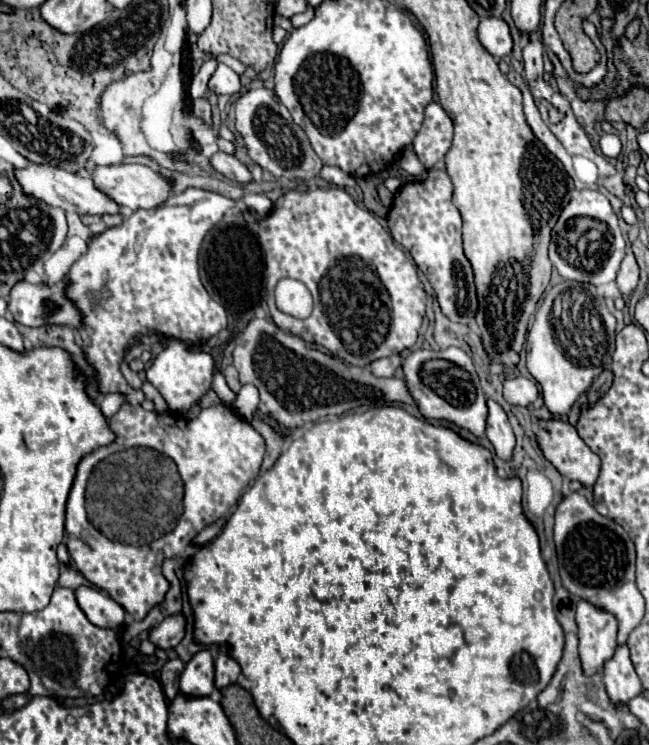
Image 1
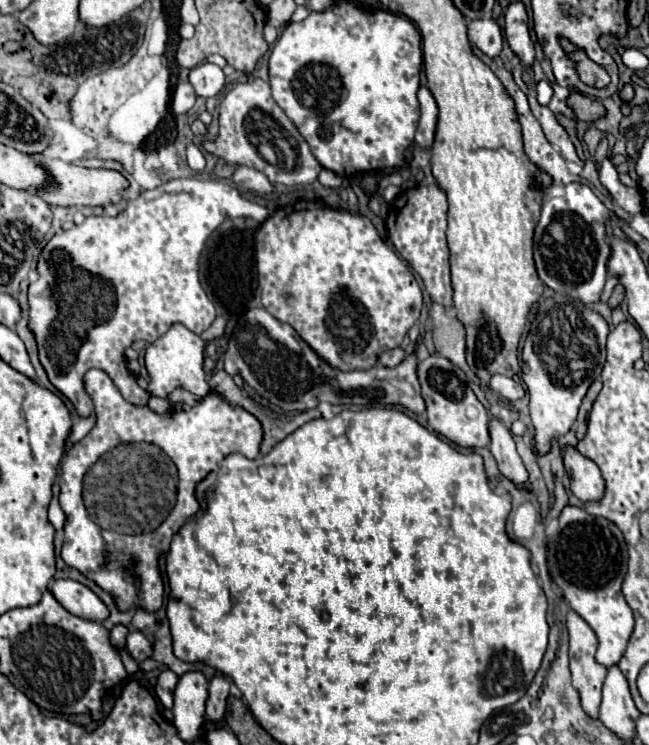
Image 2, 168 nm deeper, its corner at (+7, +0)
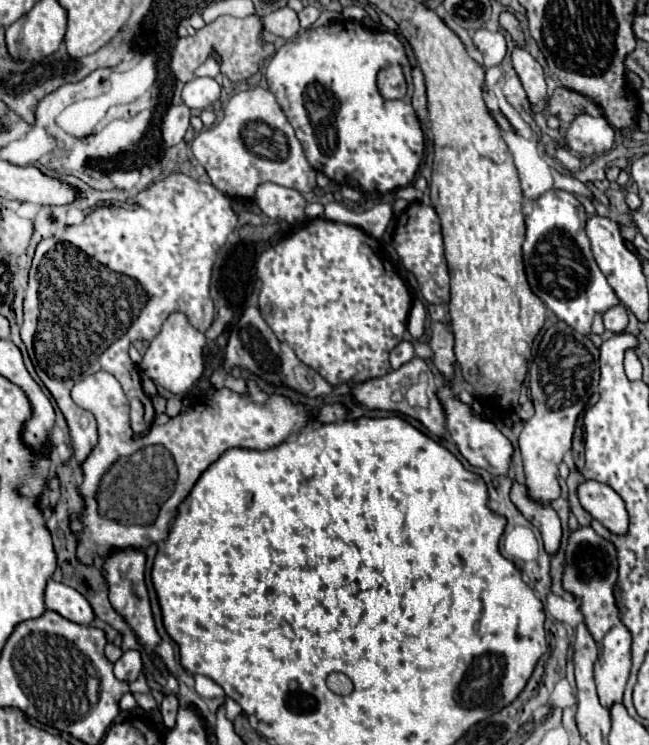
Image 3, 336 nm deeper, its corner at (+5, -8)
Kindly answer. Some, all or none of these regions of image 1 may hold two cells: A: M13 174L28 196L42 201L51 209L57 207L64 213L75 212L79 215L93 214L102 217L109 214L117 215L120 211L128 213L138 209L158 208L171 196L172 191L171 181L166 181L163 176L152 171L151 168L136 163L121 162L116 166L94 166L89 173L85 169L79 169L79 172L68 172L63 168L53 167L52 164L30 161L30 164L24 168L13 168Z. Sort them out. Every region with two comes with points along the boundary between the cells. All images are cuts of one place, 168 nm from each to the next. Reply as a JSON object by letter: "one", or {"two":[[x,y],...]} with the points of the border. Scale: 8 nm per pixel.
{"A":{"two":[[90,173],[92,182],[114,200],[119,205],[120,210]]}}

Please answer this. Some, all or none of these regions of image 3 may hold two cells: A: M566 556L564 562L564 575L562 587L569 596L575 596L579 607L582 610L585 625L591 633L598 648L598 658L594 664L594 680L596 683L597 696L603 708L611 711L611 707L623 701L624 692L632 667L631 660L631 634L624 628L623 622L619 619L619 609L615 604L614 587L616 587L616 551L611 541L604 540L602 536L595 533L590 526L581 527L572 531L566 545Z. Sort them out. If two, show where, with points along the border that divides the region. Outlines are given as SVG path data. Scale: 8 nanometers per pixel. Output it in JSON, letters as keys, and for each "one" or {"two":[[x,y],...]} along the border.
{"A":"one"}

